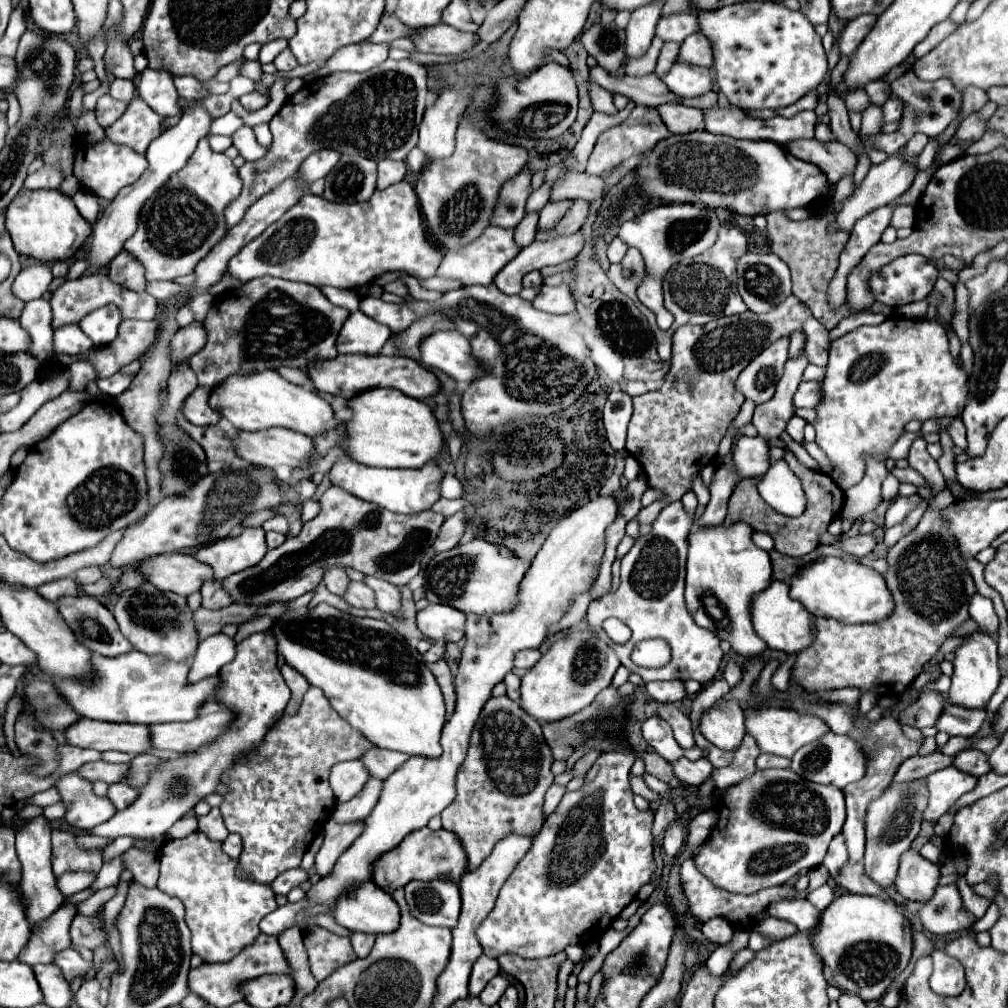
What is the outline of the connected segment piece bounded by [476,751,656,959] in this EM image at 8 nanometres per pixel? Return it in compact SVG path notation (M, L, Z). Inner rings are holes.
M626 751L602 753L584 777L584 785L562 797L556 811L544 821L542 829L532 839L532 847L524 859L520 859L512 875L506 879L494 909L476 931L484 955L498 957L502 953L516 953L520 957L536 959L556 955L556 951L566 945L598 941L610 929L620 911L636 897L638 889L652 879L656 871L652 855L654 813L638 811L634 807L630 789L632 761L632 755ZM586 855L598 855L588 869Z

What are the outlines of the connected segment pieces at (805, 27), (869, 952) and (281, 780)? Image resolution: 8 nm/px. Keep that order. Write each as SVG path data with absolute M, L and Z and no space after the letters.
M746 1L716 11L700 11L700 31L710 39L714 51L714 67L720 91L740 109L780 109L796 103L802 95L818 87L828 71L826 53L814 25L800 13L790 11L776 1Z
M846 893L820 911L812 927L812 947L822 959L828 985L858 995L862 1001L872 1001L882 997L906 969L912 953L912 931L892 899Z
M310 687L302 699L298 713L294 717L282 717L268 731L268 735L256 749L256 759L232 767L222 777L222 783L228 785L228 793L224 795L220 811L226 829L230 833L238 833L244 843L242 855L238 859L238 869L258 883L272 883L280 873L300 867L304 851L310 847L312 839L336 807L336 797L328 783L332 765L344 759L358 759L368 749L372 749L372 743L364 739L364 735L354 731L344 719L340 719L340 715L330 707L320 689Z

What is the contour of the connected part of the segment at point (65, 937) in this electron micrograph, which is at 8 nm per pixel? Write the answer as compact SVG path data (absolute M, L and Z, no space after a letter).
M76 903L62 905L50 919L42 921L32 929L28 947L22 951L20 961L28 965L52 963L54 957L72 945L70 941L70 923L76 917Z

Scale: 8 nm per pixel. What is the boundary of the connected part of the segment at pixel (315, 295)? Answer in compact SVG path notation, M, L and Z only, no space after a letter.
M278 277L252 279L240 289L228 291L224 301L218 297L204 319L208 341L204 349L188 359L198 377L198 387L188 395L188 401L184 401L182 415L194 425L216 425L220 415L208 407L208 395L228 375L274 369L280 365L304 369L312 357L336 357L336 339L348 315L348 309L332 305L318 287Z

